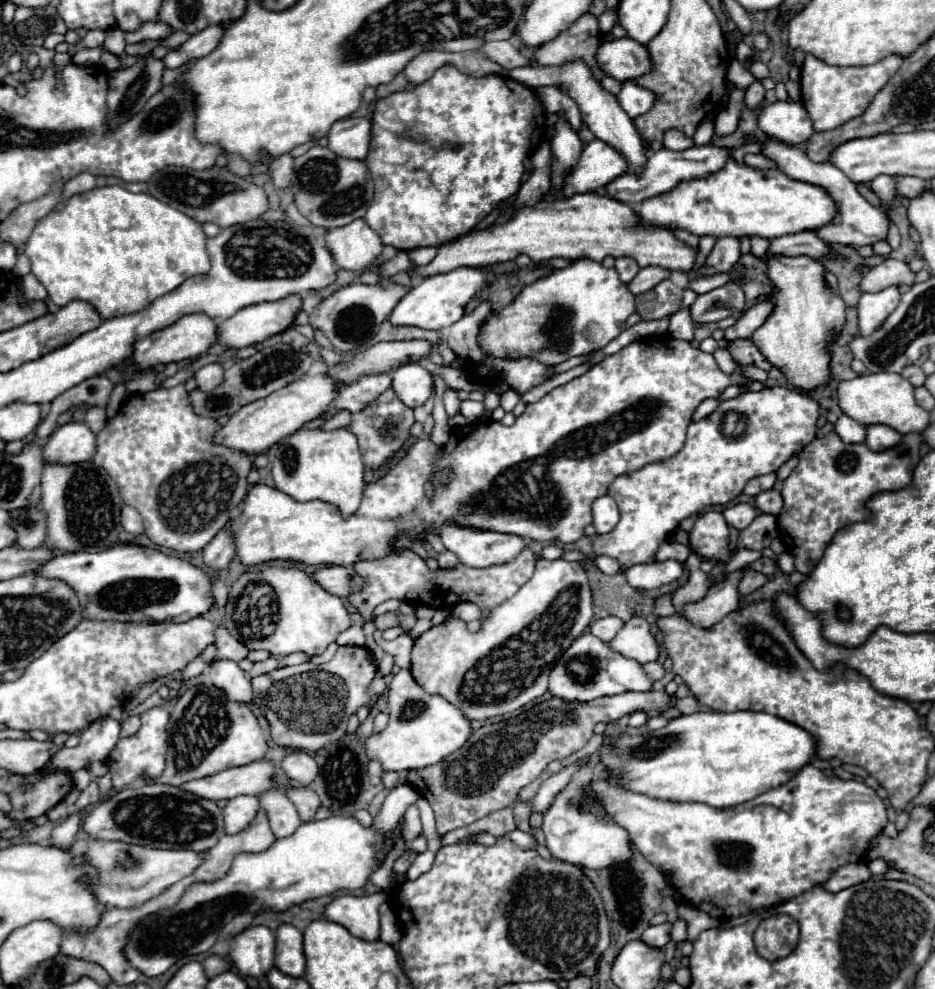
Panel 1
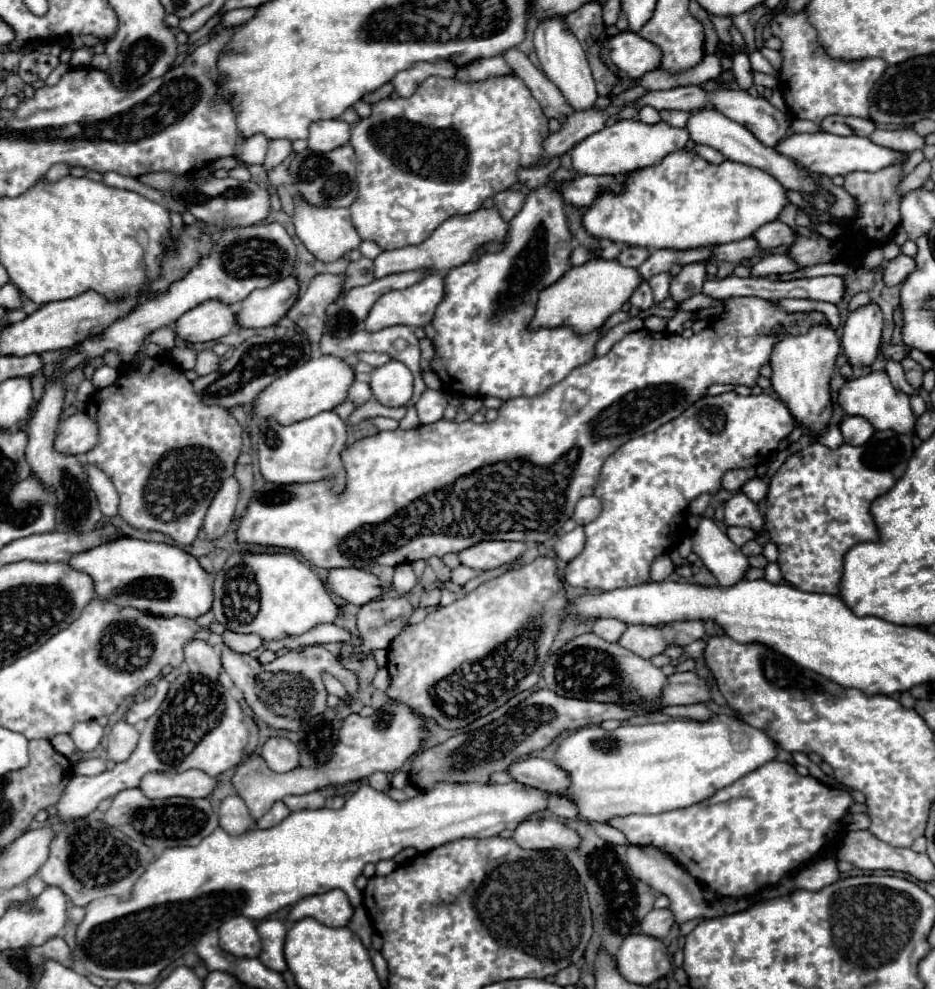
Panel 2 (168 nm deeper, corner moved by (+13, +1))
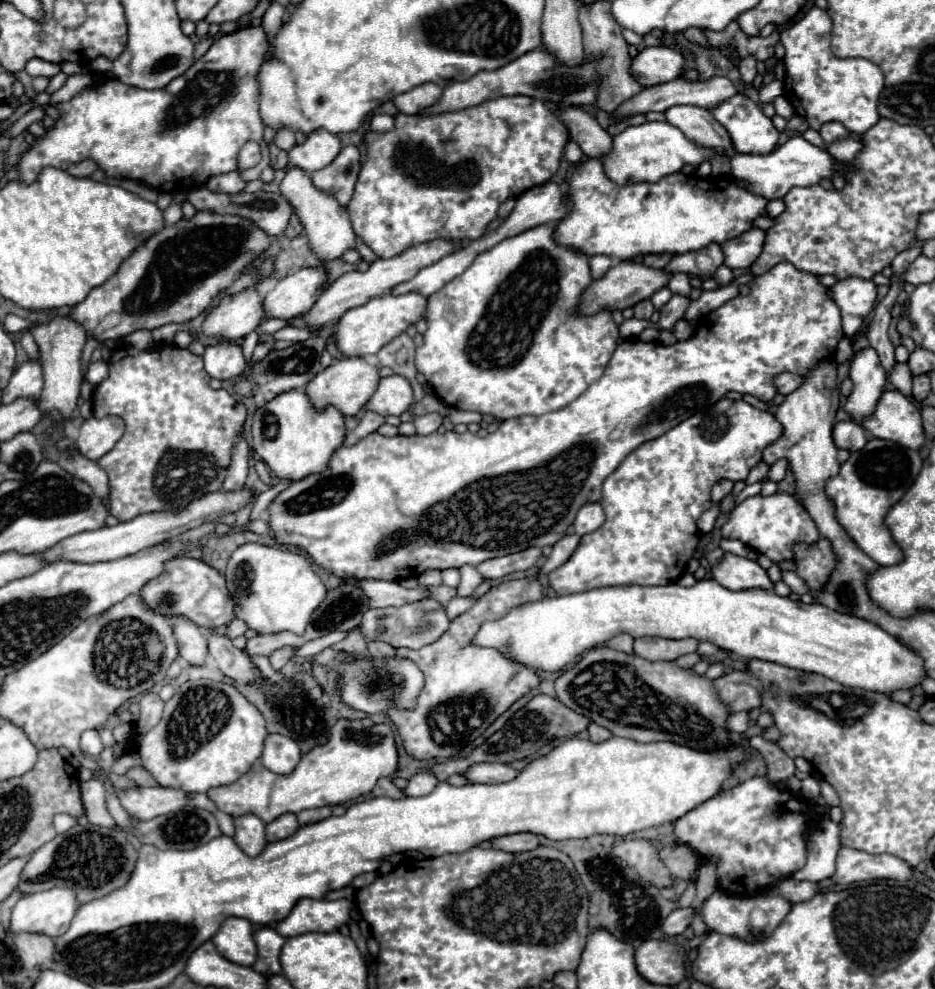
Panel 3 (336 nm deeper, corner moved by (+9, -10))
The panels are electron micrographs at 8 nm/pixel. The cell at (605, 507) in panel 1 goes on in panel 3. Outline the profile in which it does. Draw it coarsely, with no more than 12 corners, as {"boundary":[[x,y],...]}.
{"boundary":[[599,502],[581,506],[573,526],[579,536],[605,522]]}

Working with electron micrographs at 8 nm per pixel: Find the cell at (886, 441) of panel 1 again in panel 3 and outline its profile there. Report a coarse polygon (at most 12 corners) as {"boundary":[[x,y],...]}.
{"boundary":[[847,420],[833,426],[837,448],[857,452],[867,444],[861,424]]}

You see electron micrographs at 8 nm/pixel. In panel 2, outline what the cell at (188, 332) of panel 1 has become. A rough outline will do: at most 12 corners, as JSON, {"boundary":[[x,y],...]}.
{"boundary":[[205,301],[175,321],[185,343],[217,341],[233,329],[235,311]]}

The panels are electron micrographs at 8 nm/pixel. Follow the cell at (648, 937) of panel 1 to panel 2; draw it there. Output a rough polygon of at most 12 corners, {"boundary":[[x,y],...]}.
{"boundary":[[653,909],[641,923],[641,933],[667,937],[673,915],[669,909]]}

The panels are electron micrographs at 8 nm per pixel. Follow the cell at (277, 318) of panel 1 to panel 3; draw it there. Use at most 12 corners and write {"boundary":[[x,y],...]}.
{"boundary":[[323,266],[281,278],[265,296],[267,318],[311,310],[327,284]]}

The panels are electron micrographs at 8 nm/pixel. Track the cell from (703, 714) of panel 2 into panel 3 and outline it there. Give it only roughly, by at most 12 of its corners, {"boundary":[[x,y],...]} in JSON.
{"boundary":[[735,712],[727,726],[735,734],[749,728],[749,712]]}

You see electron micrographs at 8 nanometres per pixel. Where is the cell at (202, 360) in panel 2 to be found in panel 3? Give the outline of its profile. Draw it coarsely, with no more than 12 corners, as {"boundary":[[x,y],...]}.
{"boundary":[[241,344],[205,346],[207,374],[233,380],[247,368]]}

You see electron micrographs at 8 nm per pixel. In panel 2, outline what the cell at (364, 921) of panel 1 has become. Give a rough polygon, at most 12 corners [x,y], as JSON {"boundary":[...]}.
{"boundary":[[341,889],[293,905],[289,921],[313,917],[347,927],[355,913]]}

